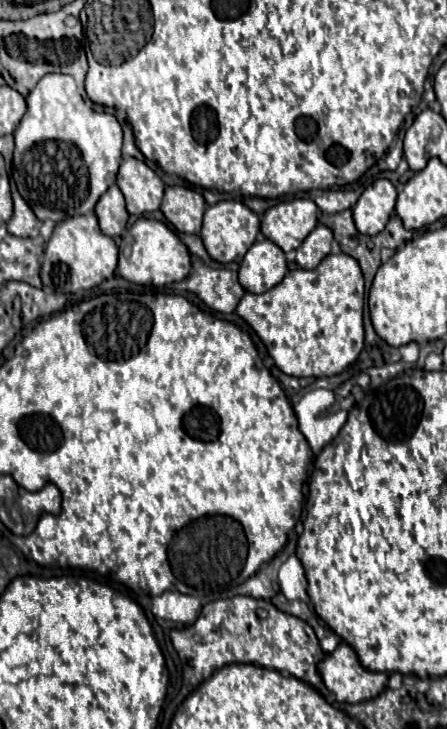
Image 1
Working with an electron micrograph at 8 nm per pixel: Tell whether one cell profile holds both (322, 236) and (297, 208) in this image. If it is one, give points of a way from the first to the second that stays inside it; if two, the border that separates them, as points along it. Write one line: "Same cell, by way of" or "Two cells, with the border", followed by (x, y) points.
Two cells, with the border (293, 254), (302, 245), (304, 239), (316, 228), (316, 225), (319, 224)

